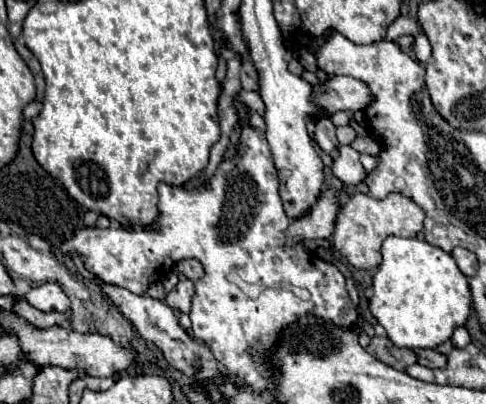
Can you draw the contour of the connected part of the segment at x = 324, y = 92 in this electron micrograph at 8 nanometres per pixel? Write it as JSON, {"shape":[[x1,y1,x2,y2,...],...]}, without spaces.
{"shape":[[331,76,323,86,315,86,313,98,317,106,331,116,339,110,365,110,373,102,373,94,369,86,357,78,349,76]]}

